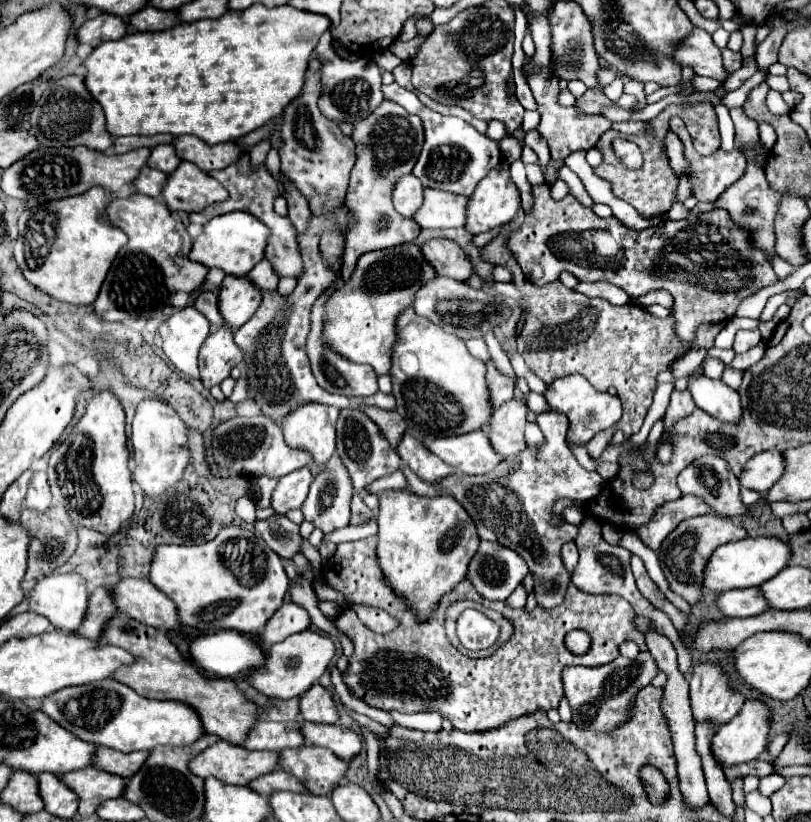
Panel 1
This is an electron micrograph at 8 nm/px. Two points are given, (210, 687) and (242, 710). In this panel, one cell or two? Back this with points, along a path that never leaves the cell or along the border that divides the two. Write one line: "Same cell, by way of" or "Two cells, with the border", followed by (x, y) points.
Same cell, by way of (224, 698)

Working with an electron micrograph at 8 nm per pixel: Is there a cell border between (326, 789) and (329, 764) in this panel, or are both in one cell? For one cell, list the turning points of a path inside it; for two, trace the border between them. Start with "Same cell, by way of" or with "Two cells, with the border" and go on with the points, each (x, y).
Same cell, by way of (331, 777)

